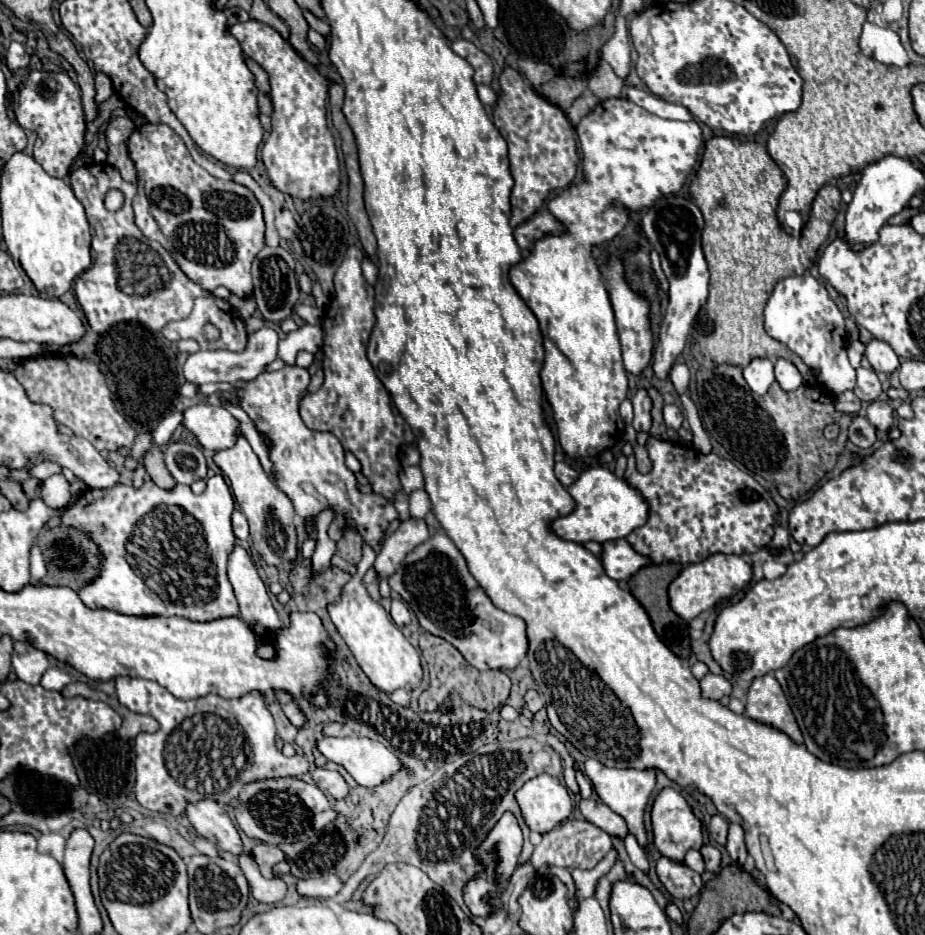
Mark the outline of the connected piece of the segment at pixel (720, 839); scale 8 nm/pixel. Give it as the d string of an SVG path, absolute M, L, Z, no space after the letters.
M714 815L708 827L710 839L714 839L718 845L726 845L726 835L728 835L728 821L722 815Z

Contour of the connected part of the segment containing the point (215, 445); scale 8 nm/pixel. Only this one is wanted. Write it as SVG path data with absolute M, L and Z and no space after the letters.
M192 405L184 411L182 423L198 437L204 449L212 451L230 449L240 437L240 421L220 405Z

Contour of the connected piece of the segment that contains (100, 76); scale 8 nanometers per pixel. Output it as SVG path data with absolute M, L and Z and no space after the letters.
M96 73L96 103L106 101L112 95L112 81L104 73Z

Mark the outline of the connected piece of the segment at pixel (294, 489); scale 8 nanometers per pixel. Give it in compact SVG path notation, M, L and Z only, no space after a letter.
M286 365L280 371L262 373L260 377L256 377L256 381L244 383L244 389L238 391L238 397L242 401L240 405L250 415L256 429L270 435L270 459L274 463L278 487L294 503L296 513L302 519L316 519L324 509L332 509L334 517L342 513L344 519L352 519L356 523L364 545L380 553L384 533L390 523L398 519L398 511L394 509L390 499L376 493L362 493L358 489L356 475L344 463L344 449L332 433L314 431L304 425L300 417L300 401L304 395L308 395L308 383L310 375L306 369L298 365Z

